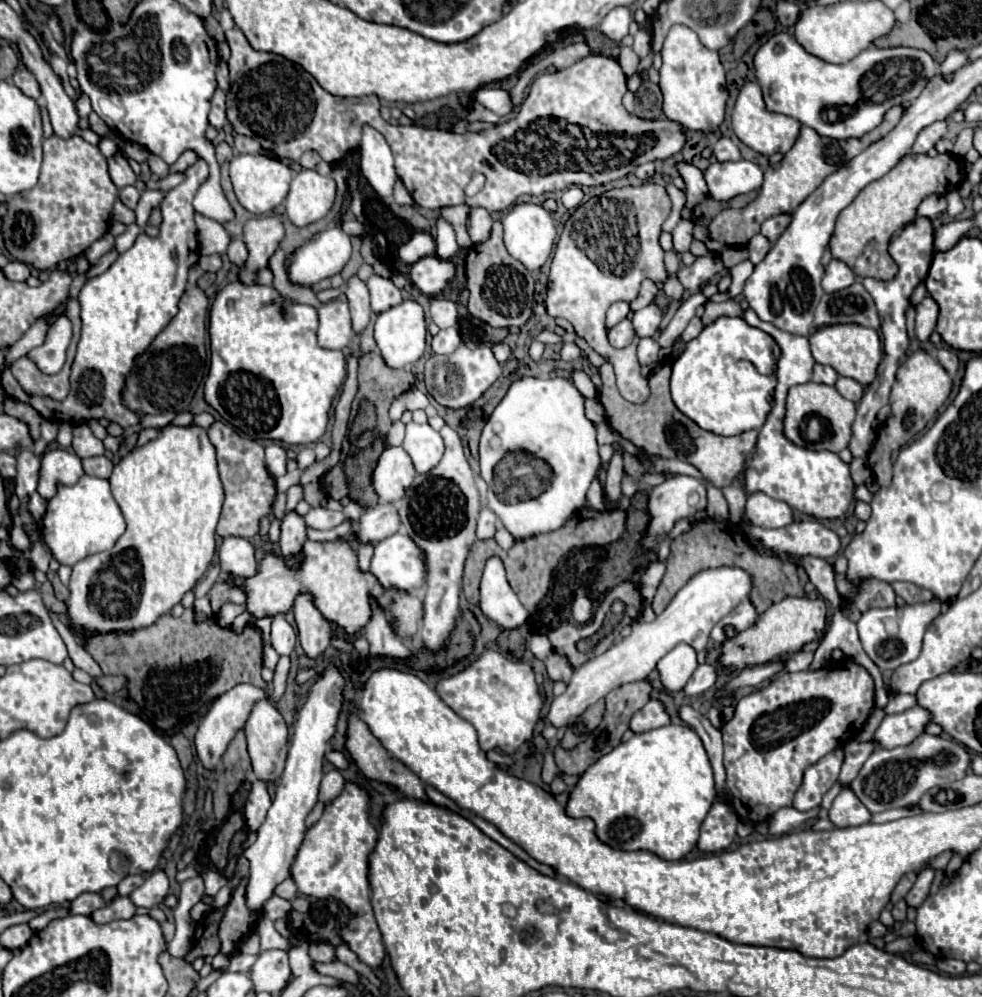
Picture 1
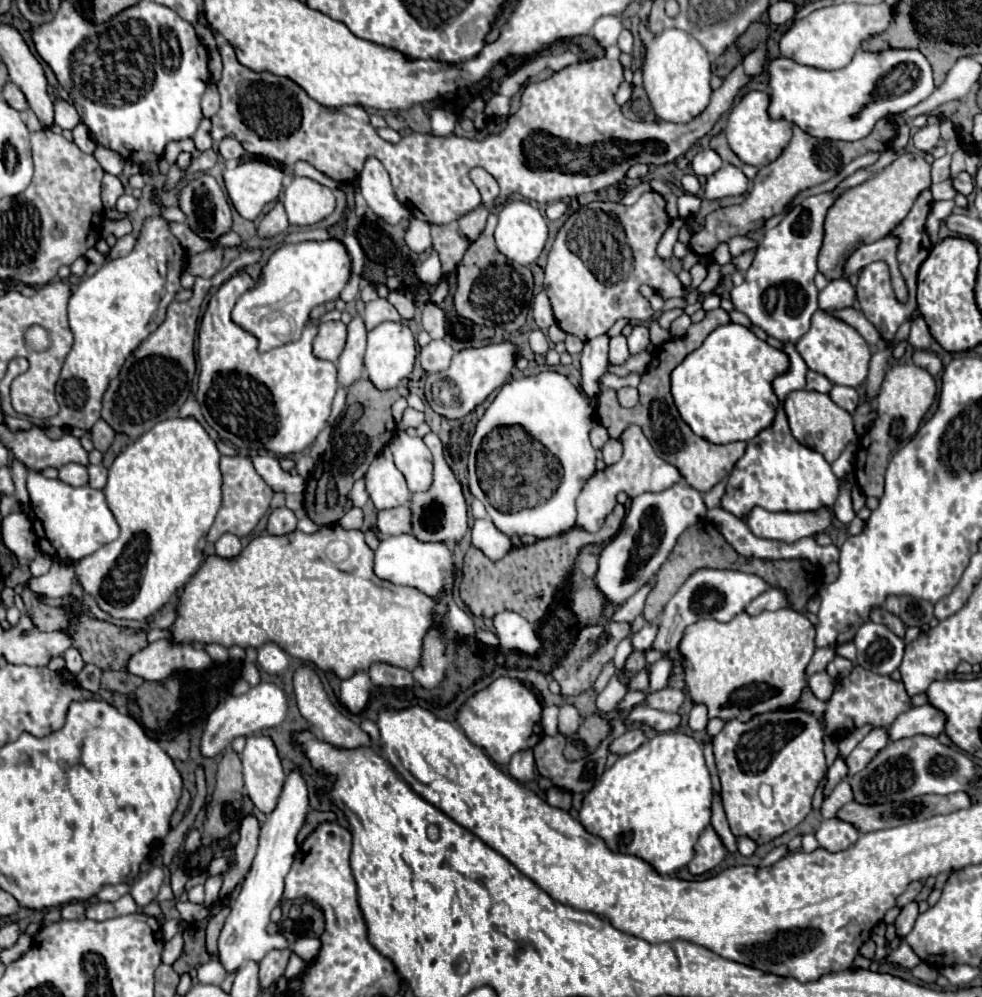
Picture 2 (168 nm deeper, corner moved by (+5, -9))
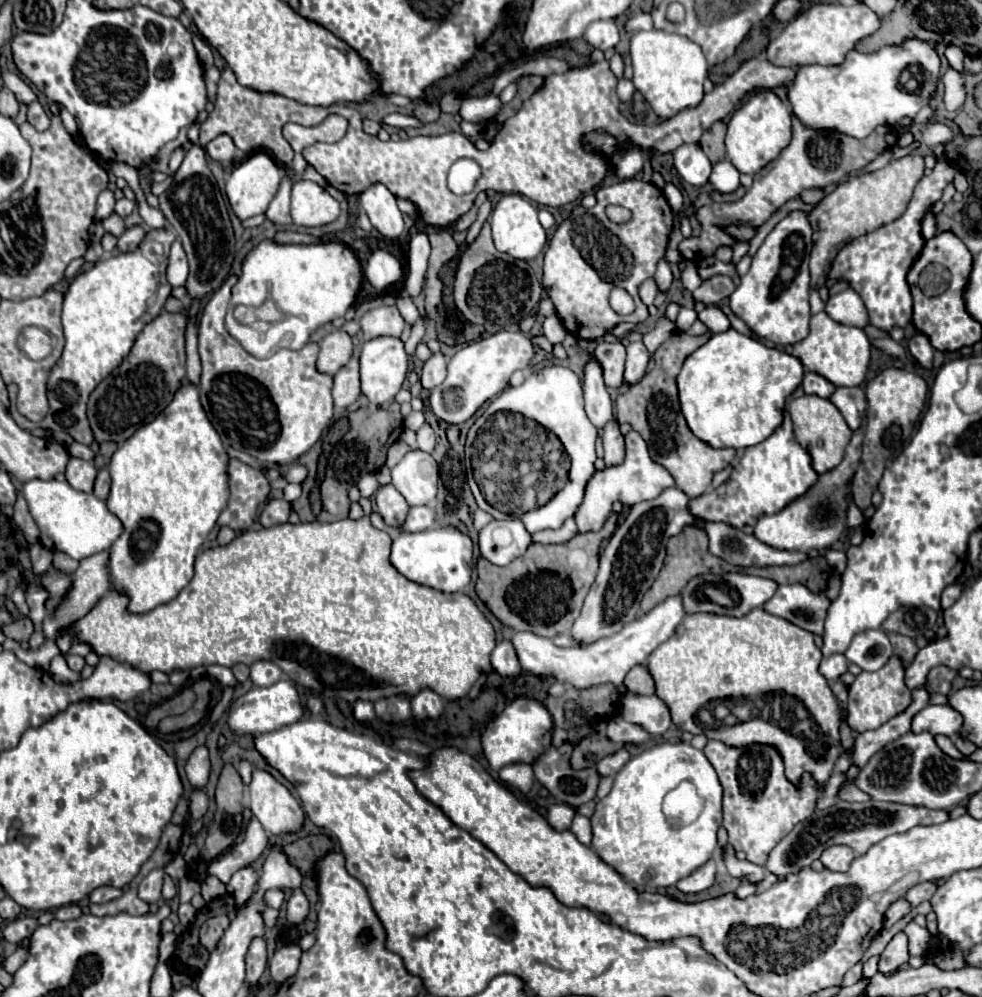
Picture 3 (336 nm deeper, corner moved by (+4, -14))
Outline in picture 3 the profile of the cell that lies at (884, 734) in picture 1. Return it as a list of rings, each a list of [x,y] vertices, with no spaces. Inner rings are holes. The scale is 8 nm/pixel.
[[[928,705],[914,717],[912,731],[930,731],[954,739],[962,729],[962,721],[962,715],[950,705]]]

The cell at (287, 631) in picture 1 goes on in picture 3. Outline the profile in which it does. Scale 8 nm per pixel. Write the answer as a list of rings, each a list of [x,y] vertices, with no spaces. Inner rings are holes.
[[[256,661],[250,667],[250,679],[256,687],[270,687],[278,679],[282,679],[282,671],[280,671],[280,667],[276,667],[270,661]]]

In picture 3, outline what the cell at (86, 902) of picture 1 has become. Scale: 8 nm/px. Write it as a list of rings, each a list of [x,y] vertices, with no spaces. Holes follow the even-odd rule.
[[[64,905],[64,907],[56,909],[54,915],[56,915],[56,919],[60,919],[60,921],[68,921],[68,919],[78,919],[78,917],[82,915],[82,911],[80,911],[78,905]]]

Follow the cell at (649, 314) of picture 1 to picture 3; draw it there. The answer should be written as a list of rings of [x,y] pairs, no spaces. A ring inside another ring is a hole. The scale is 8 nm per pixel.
[[[642,341],[630,343],[626,347],[626,369],[624,369],[624,383],[626,385],[636,385],[638,381],[642,381],[642,377],[646,375],[646,367],[650,361],[650,353],[644,347]]]

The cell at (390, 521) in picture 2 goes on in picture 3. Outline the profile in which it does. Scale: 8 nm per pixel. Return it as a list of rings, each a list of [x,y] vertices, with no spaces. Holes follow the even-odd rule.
[[[412,507],[404,523],[404,531],[414,533],[414,531],[424,531],[424,529],[438,529],[434,527],[434,523],[436,523],[436,515],[430,507]]]

